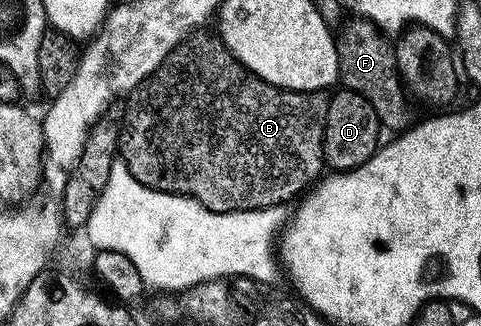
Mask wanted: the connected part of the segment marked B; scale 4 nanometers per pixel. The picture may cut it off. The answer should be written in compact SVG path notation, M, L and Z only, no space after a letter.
M196 31L187 37L168 57L163 60L153 71L150 77L145 78L136 89L126 98L127 106L121 116L121 128L119 131L118 156L129 167L133 179L150 189L156 189L162 193L176 193L182 197L197 199L209 211L237 212L265 209L274 205L286 206L295 196L306 194L320 180L325 169L323 160L323 140L325 139L325 115L329 111L330 96L326 92L306 93L305 91L293 91L282 89L265 79L261 79L256 73L250 73L239 60L228 51L227 44L222 37L214 32Z

